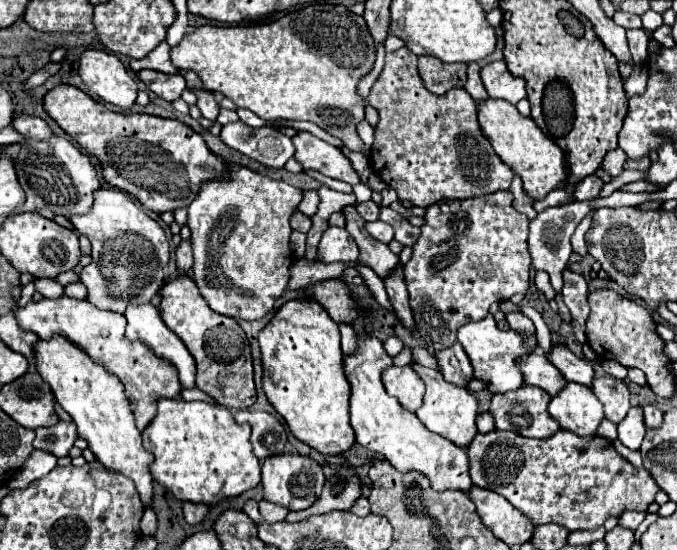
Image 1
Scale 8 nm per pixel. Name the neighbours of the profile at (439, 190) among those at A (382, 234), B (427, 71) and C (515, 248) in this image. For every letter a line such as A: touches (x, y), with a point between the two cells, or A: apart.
A: apart
B: touches (429, 89)
C: touches (466, 197)

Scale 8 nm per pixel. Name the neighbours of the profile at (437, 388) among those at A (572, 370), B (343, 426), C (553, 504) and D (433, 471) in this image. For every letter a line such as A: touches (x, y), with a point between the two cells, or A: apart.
A: apart
B: apart
C: touches (471, 440)
D: touches (438, 433)

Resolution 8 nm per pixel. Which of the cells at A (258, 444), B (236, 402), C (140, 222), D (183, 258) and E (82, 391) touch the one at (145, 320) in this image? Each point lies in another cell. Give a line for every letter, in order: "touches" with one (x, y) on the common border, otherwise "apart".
A: apart
B: touches (182, 342)
C: touches (135, 304)
D: apart
E: apart

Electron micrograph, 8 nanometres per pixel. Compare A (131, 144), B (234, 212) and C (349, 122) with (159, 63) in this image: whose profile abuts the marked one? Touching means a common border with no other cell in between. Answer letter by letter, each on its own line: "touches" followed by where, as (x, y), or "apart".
A: apart
B: apart
C: touches (171, 61)

